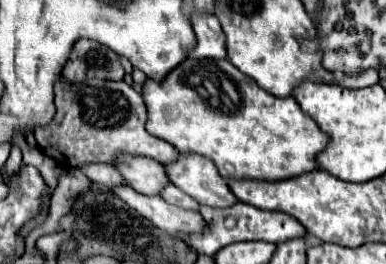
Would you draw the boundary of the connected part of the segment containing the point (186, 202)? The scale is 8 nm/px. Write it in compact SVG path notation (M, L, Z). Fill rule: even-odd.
M167 185L163 189L163 199L171 205L177 205L177 207L183 207L183 209L191 209L191 211L197 211L199 209L199 203L195 199L191 199L189 195L185 195L181 189L177 189L175 185Z

